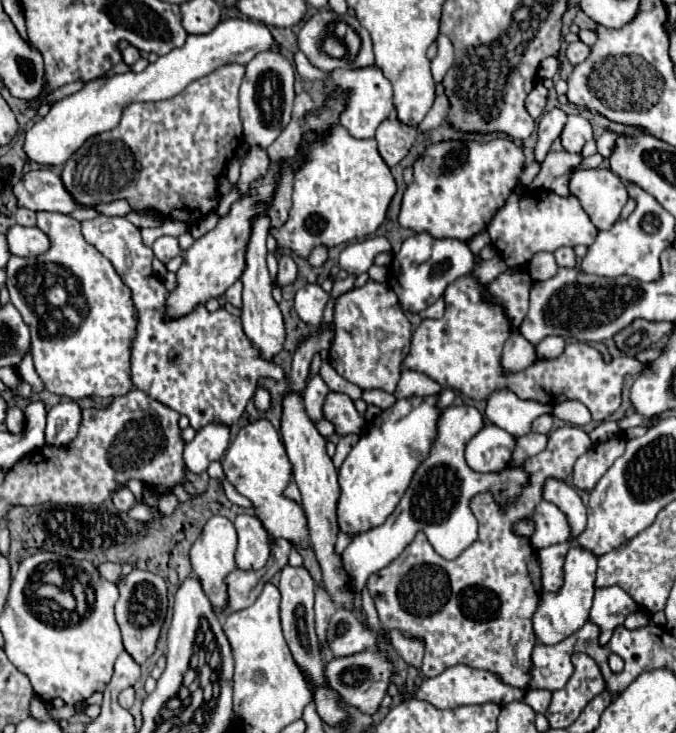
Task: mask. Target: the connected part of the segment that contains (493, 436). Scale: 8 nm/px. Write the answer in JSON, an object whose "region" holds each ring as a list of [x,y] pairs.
{"region":[[[487,424],[469,440],[465,460],[475,472],[501,472],[509,464],[513,446],[515,438],[511,434],[493,424]]]}

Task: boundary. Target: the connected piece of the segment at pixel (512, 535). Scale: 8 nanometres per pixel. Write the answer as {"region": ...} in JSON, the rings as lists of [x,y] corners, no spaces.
{"region":[[[563,426],[553,430],[549,434],[547,448],[525,460],[523,470],[527,470],[529,482],[519,496],[507,502],[499,502],[491,492],[483,492],[471,500],[471,512],[479,520],[479,538],[459,558],[455,560],[439,558],[439,554],[427,542],[425,534],[419,532],[415,540],[389,566],[369,576],[367,588],[375,600],[381,626],[385,630],[401,628],[407,636],[423,638],[425,658],[421,670],[427,678],[441,674],[449,666],[467,664],[471,668],[487,670],[495,674],[501,682],[513,688],[529,686],[531,666],[533,666],[531,650],[537,644],[531,618],[535,614],[535,606],[539,606],[539,596],[543,590],[541,590],[541,568],[539,568],[537,552],[527,536],[515,532],[515,524],[521,520],[531,520],[533,508],[543,498],[543,486],[547,478],[565,480],[571,474],[575,460],[581,454],[585,454],[589,448],[591,448],[591,440],[585,430],[577,426]]]}

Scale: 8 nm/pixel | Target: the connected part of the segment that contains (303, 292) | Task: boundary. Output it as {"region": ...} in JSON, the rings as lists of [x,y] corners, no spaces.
{"region":[[[305,284],[295,296],[295,310],[305,324],[319,326],[323,322],[327,302],[329,294],[319,284]]]}

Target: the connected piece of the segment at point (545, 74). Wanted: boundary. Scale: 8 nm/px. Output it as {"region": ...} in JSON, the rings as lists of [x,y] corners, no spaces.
{"region":[[[548,57],[540,64],[537,75],[542,79],[552,79],[558,72],[558,69],[558,59],[555,57]]]}

